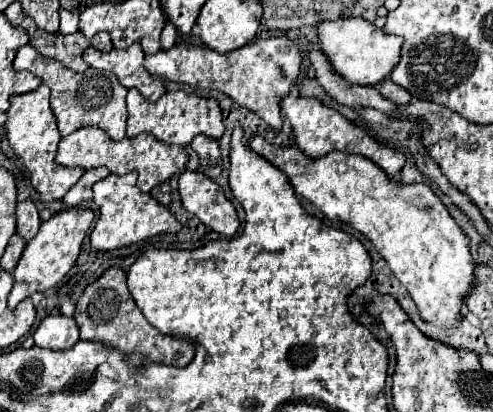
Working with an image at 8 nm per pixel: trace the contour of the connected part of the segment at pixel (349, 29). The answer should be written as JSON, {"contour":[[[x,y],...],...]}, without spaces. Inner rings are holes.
{"contour":[[[338,18],[338,20],[330,20],[330,22],[322,20],[322,22],[316,24],[316,32],[318,32],[318,46],[320,46],[320,50],[330,60],[332,68],[336,70],[336,74],[340,74],[350,84],[376,86],[376,84],[380,84],[390,74],[392,66],[398,64],[402,38],[400,36],[388,36],[388,34],[384,34],[380,28],[376,28],[374,24],[366,22],[364,18]]]}

